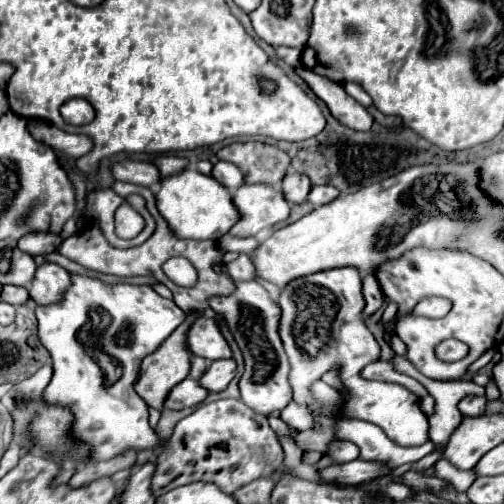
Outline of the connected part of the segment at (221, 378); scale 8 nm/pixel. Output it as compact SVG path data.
M233 359L213 361L209 369L203 373L203 377L199 379L199 383L207 391L223 391L229 385L229 381L235 377L235 371L237 371L237 365Z

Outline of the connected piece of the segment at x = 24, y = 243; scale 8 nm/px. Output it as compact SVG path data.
M29 233L19 239L19 249L29 255L47 255L53 253L59 245L61 237L51 233Z

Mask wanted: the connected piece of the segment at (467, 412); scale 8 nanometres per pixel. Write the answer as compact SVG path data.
M465 397L459 403L459 411L463 417L481 417L485 415L485 403L487 403L485 397Z

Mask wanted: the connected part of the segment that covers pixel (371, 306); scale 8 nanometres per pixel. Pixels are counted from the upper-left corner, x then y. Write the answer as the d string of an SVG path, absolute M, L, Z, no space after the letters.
M365 275L363 277L363 295L365 295L365 301L367 301L367 305L363 309L363 317L371 317L385 303L383 291L381 291L379 281L377 281L375 275Z

